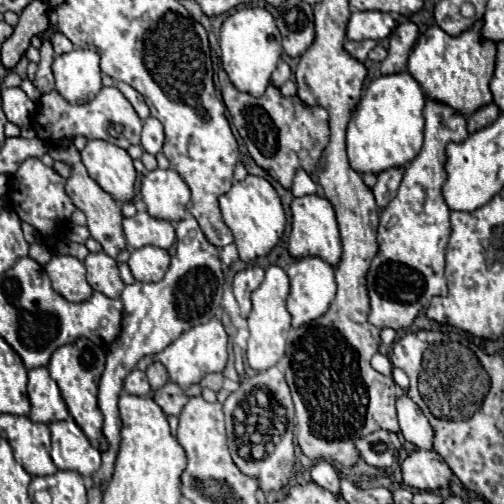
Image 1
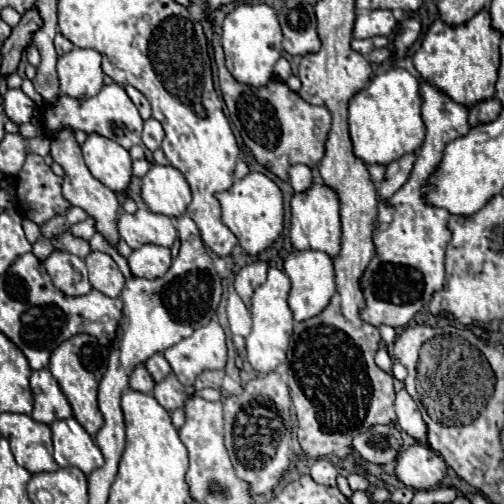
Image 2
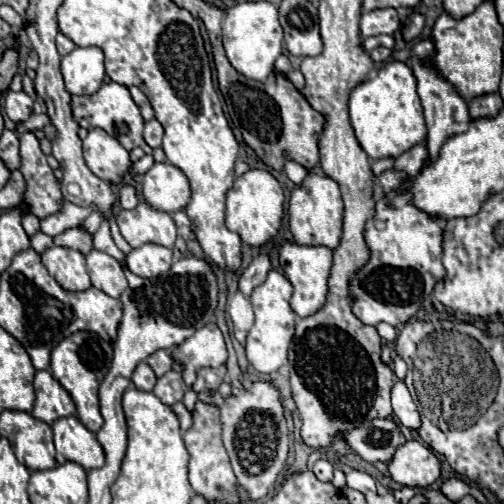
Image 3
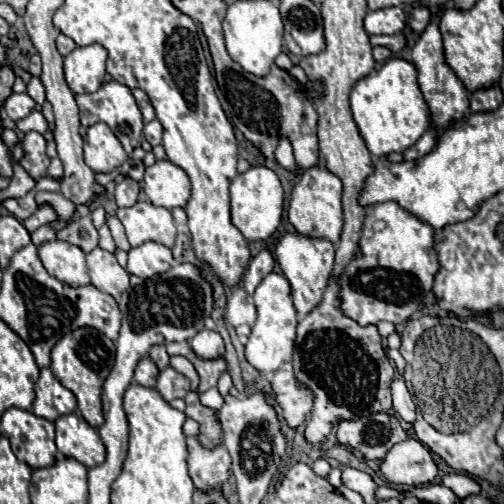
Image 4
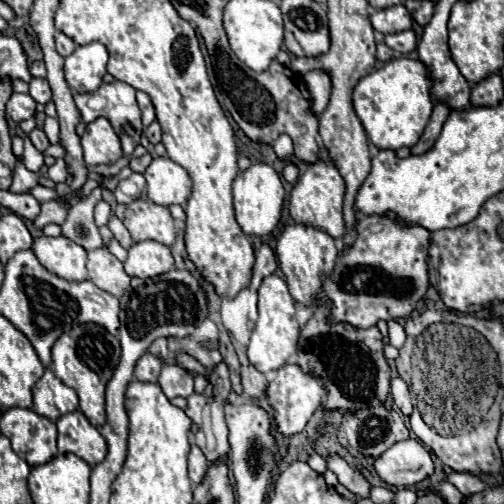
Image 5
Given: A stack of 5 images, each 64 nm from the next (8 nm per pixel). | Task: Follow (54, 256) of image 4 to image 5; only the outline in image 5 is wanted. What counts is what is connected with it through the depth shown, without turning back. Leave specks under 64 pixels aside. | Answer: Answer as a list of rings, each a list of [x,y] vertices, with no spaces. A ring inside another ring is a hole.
[[[40,236],[34,240],[32,250],[48,272],[70,282],[88,280],[86,250],[74,244],[72,240],[64,236],[58,236],[58,238]]]

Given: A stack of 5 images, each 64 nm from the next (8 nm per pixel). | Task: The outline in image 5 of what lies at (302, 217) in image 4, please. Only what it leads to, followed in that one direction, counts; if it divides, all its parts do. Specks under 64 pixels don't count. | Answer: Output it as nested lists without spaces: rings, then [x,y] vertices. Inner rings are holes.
[[[314,162],[300,176],[296,186],[290,192],[290,216],[296,224],[318,228],[330,234],[334,240],[344,236],[344,218],[342,218],[342,198],[344,198],[344,180],[332,162]]]

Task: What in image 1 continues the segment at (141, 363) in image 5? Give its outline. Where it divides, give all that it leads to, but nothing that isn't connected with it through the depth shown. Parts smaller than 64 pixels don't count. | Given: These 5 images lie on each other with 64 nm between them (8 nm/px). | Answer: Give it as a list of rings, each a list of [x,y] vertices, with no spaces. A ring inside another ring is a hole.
[[[134,368],[124,380],[124,392],[134,394],[134,396],[146,396],[150,392],[150,384],[148,384],[146,374],[142,370]]]

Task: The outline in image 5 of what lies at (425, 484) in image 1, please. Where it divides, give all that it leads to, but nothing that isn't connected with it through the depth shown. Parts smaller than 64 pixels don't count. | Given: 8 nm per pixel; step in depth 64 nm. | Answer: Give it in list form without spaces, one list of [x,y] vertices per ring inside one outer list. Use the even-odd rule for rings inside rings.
[[[408,438],[376,458],[374,470],[390,486],[412,486],[432,476],[434,464],[430,452],[416,438]]]

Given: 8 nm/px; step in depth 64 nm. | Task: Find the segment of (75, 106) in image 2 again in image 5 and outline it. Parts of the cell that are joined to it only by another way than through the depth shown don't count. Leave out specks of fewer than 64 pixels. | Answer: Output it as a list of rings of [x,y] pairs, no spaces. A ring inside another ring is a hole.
[[[110,82],[102,84],[94,94],[76,94],[74,100],[82,114],[84,122],[94,122],[96,118],[106,118],[114,132],[118,134],[122,142],[124,154],[132,154],[132,150],[140,144],[142,134],[142,120],[140,120],[140,108],[136,104],[136,90],[124,82]],[[94,96],[104,98],[104,106],[92,108],[90,100]]]

